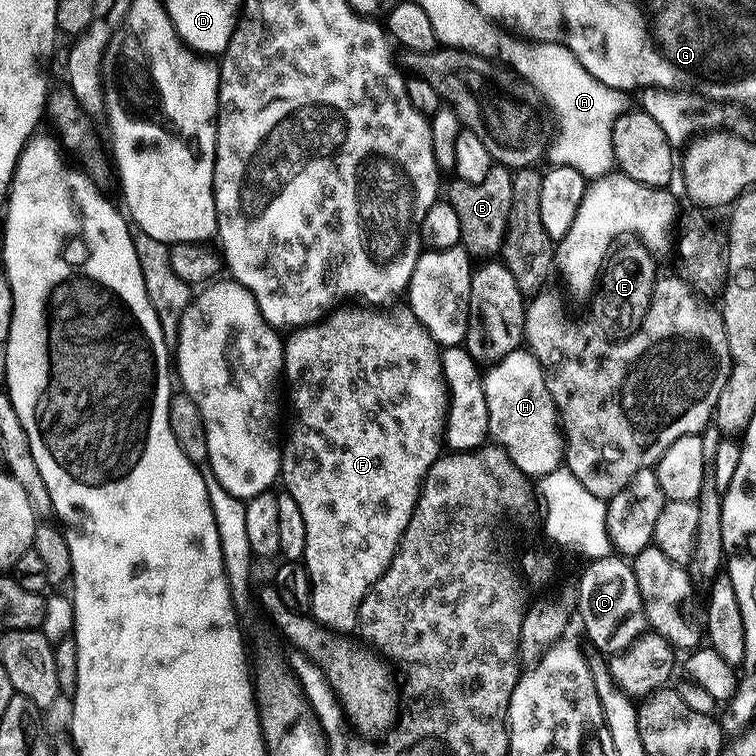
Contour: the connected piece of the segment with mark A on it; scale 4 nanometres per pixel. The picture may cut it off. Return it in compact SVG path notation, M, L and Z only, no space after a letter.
M497 24L486 28L486 52L482 57L510 66L547 98L558 124L558 134L546 153L551 165L576 169L586 180L600 179L613 171L612 126L630 106L629 95L623 89L598 82L569 48L525 40Z

